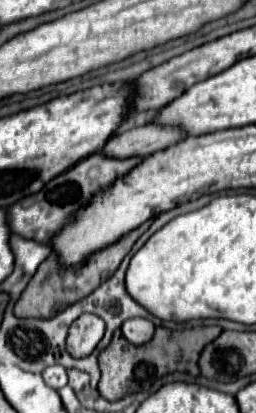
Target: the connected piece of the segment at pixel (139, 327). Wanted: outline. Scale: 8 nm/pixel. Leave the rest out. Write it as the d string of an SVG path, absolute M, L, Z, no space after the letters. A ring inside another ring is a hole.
M130 318L122 324L122 334L130 344L146 344L154 334L154 324L148 318Z

